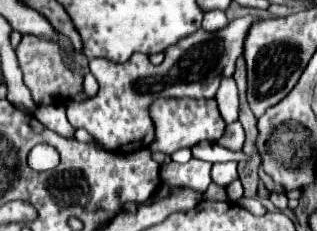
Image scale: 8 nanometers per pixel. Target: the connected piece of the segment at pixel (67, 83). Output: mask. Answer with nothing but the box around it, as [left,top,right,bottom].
[16,35,84,105]

